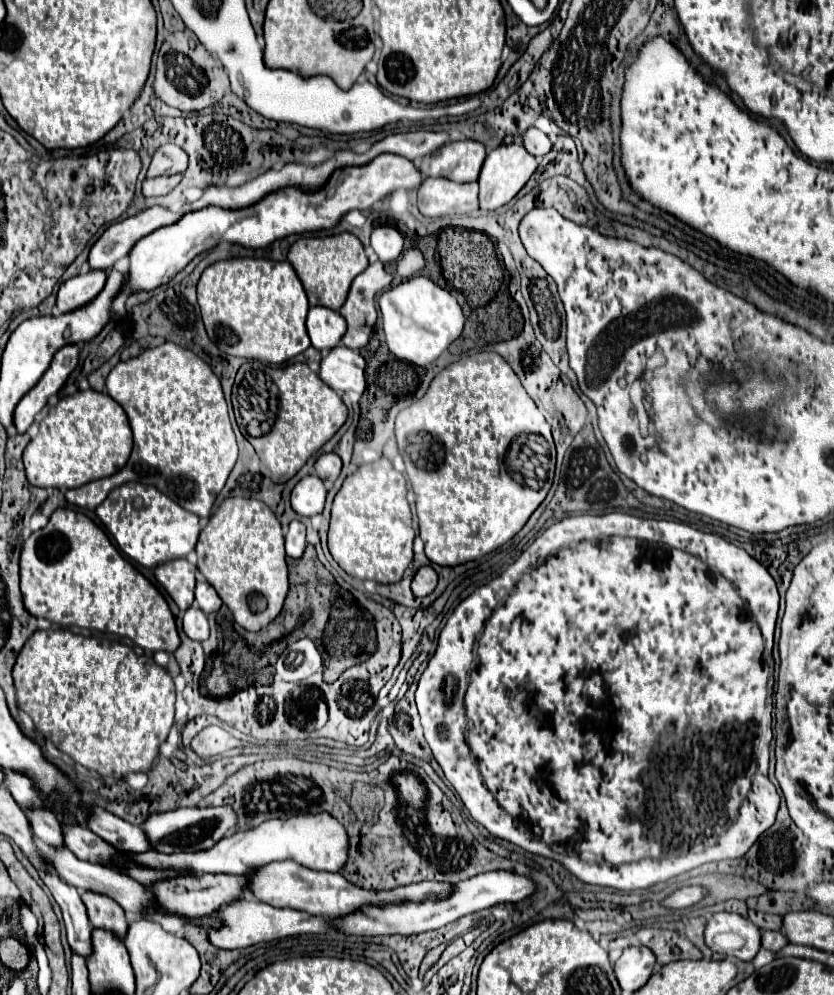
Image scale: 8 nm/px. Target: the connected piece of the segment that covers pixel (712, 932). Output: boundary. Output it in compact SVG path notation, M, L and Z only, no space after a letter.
M718 912L708 920L708 926L706 926L708 948L720 954L726 954L726 956L736 956L738 960L752 960L760 950L760 940L762 940L762 930L750 920L742 918L740 914Z

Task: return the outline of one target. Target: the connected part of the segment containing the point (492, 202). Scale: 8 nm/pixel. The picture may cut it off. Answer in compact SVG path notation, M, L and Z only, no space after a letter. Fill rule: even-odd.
M510 144L506 148L498 146L496 150L488 152L488 158L482 166L480 172L480 208L484 210L498 210L500 206L508 204L522 188L524 184L530 180L530 176L536 172L538 162L532 154L526 152L526 148L522 148L522 144Z

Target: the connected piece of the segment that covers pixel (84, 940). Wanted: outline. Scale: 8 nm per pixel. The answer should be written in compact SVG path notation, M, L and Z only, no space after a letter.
M44 866L38 868L38 874L62 910L70 948L86 958L86 954L90 954L90 948L92 948L90 944L92 924L86 916L86 906L82 904L78 890L66 884L58 874L48 872Z

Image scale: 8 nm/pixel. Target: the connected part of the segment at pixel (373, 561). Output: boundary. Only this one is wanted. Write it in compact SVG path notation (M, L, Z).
M386 458L360 466L358 472L344 480L332 504L328 548L346 574L380 584L402 580L404 570L414 558L412 542L416 536L406 494L404 476Z

